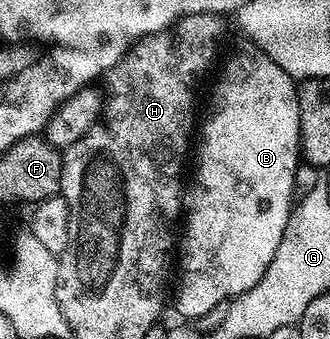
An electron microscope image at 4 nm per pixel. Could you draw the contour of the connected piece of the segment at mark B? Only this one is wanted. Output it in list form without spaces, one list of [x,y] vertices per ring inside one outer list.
[[[255,47],[240,49],[237,53],[232,53],[224,61],[224,66],[220,69],[220,74],[216,77],[216,82],[212,85],[212,94],[208,97],[208,105],[212,110],[208,113],[208,118],[204,121],[204,126],[200,129],[200,150],[196,153],[196,174],[192,177],[192,186],[187,186],[182,197],[182,233],[184,238],[178,241],[178,265],[184,272],[184,278],[180,281],[180,286],[176,289],[176,309],[184,317],[199,317],[204,319],[208,314],[213,314],[225,303],[231,302],[234,297],[241,297],[250,287],[262,279],[266,267],[274,259],[274,251],[278,251],[278,243],[282,243],[282,235],[286,231],[288,217],[292,213],[294,204],[294,194],[296,184],[294,183],[294,171],[297,165],[301,164],[302,154],[300,151],[300,112],[298,111],[298,99],[296,91],[297,82],[274,59],[270,59],[265,53],[261,53]]]

